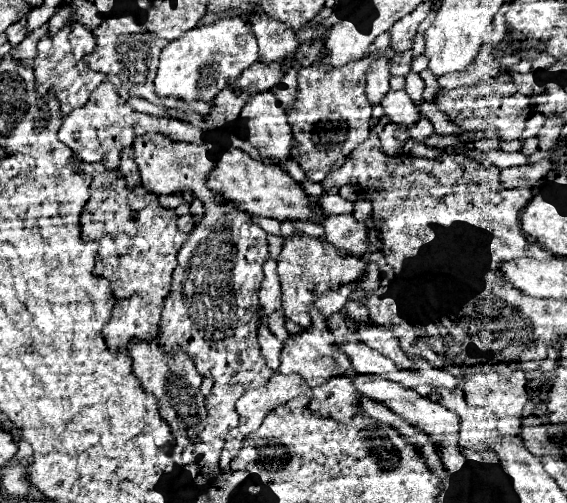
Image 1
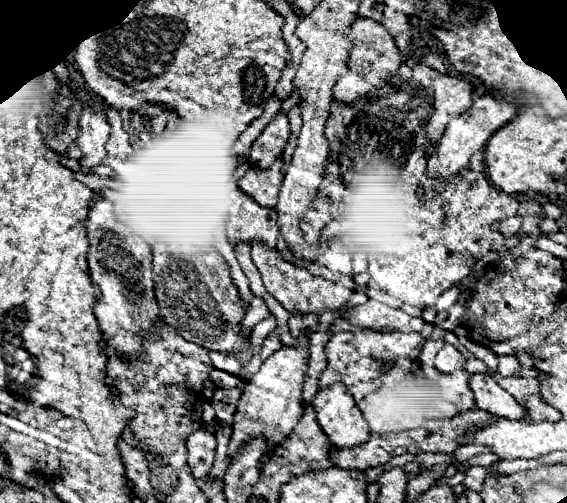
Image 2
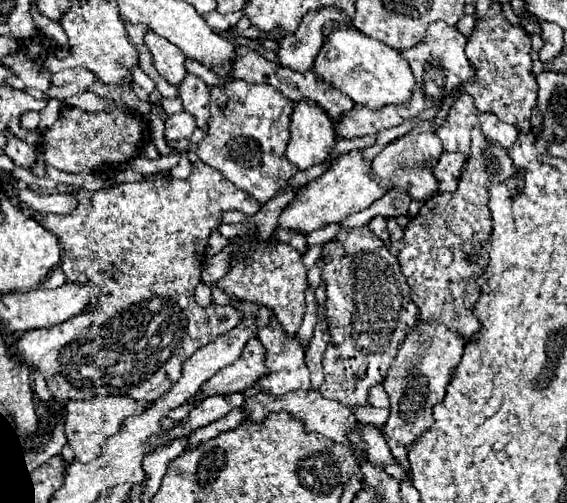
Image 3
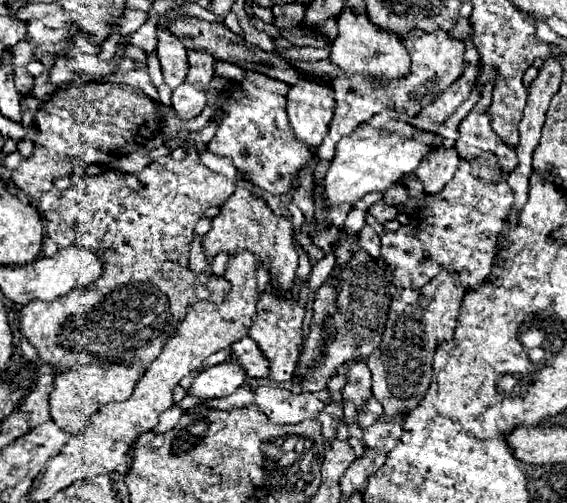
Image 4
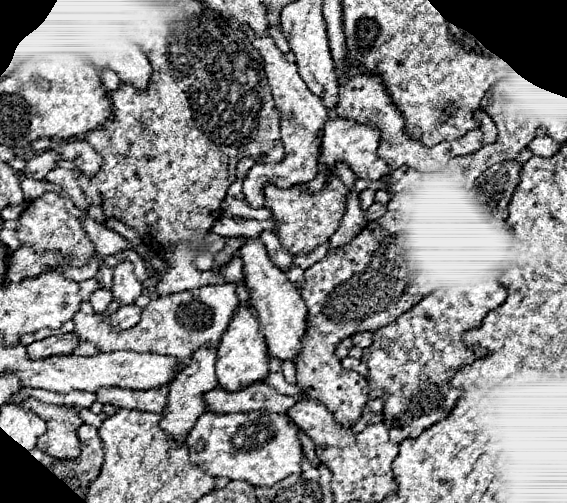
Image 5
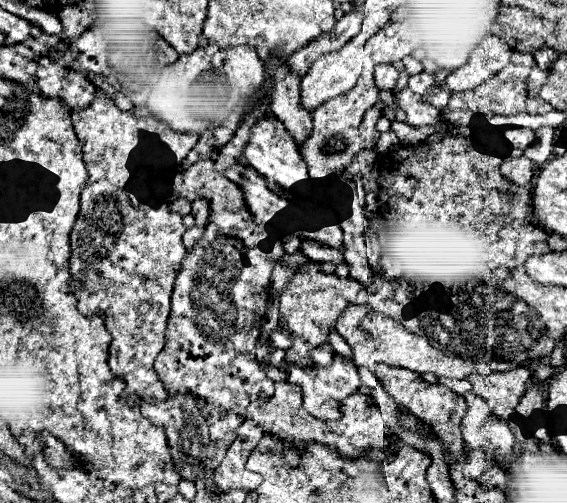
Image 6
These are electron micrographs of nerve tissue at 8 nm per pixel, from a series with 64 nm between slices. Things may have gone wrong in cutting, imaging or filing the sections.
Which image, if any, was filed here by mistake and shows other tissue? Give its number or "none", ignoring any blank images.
none

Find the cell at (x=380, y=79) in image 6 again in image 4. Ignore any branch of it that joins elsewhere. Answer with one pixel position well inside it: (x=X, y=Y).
(x=199, y=64)

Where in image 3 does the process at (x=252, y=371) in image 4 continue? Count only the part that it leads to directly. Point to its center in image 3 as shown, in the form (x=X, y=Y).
(x=242, y=375)

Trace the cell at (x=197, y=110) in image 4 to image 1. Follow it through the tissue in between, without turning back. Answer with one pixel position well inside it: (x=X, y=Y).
(x=398, y=107)

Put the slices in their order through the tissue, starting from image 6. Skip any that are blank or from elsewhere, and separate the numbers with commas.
6, 5, 1, 3, 2, 4

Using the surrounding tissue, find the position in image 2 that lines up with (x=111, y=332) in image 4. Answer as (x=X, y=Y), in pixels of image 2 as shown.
(x=380, y=131)

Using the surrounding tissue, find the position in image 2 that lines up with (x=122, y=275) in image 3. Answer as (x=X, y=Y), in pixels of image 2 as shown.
(x=425, y=194)

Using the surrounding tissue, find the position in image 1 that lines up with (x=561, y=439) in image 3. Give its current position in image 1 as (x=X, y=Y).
(x=30, y=439)

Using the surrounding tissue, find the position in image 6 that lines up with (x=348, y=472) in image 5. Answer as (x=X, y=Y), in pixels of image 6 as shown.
(x=112, y=126)

